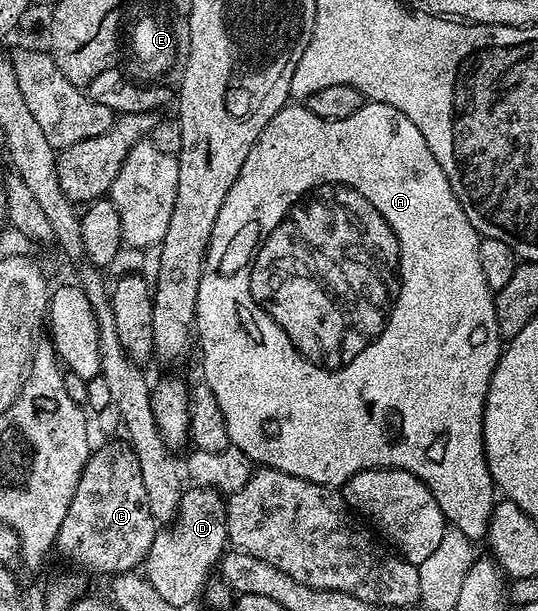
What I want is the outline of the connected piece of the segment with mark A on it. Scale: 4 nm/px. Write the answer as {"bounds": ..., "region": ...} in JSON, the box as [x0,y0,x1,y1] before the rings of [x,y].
{"bounds":[193,102,501,541],"region":[[[291,102],[284,106],[267,123],[265,130],[261,130],[253,150],[249,150],[249,158],[245,158],[245,166],[241,166],[241,174],[237,174],[237,182],[229,186],[229,194],[225,194],[225,202],[221,202],[221,214],[217,214],[217,222],[213,222],[211,241],[203,263],[201,286],[197,290],[197,310],[193,328],[197,333],[197,340],[199,336],[199,348],[203,351],[202,379],[213,390],[213,394],[217,394],[221,414],[225,414],[225,426],[229,426],[231,444],[239,448],[256,465],[281,470],[285,474],[293,474],[297,478],[305,478],[309,482],[317,482],[321,486],[336,490],[342,489],[343,484],[349,482],[349,478],[353,478],[353,474],[366,468],[400,468],[406,472],[412,472],[433,494],[437,506],[441,506],[444,521],[450,527],[461,530],[469,540],[482,541],[487,535],[491,511],[497,503],[495,480],[489,474],[487,455],[483,449],[483,411],[487,401],[489,382],[493,378],[493,370],[499,361],[501,337],[497,326],[495,298],[491,288],[485,282],[485,274],[481,274],[480,239],[479,233],[465,214],[463,204],[453,194],[453,186],[449,186],[449,178],[445,170],[441,170],[437,158],[433,158],[433,150],[429,150],[429,142],[425,142],[421,130],[417,130],[417,126],[413,126],[413,122],[409,122],[409,118],[401,114],[401,110],[388,104],[364,102],[361,110],[357,110],[357,114],[352,114],[349,118],[326,120],[317,118],[317,114],[313,114],[302,103]]]}

